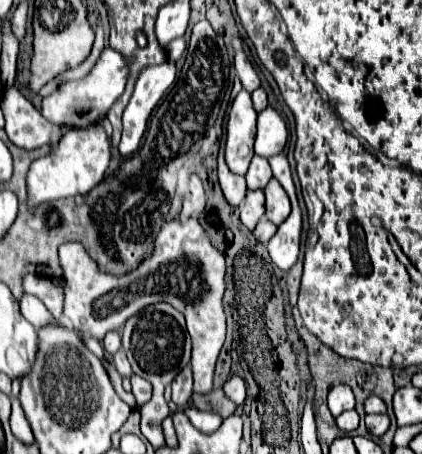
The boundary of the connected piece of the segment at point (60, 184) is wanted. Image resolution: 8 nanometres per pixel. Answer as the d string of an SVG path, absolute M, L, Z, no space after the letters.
M99 123L89 125L85 129L71 129L49 155L37 159L31 165L27 173L29 209L43 201L55 201L63 197L89 193L103 179L109 161L111 161L111 141Z

